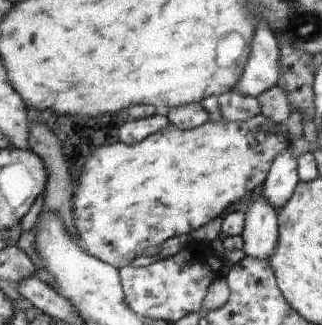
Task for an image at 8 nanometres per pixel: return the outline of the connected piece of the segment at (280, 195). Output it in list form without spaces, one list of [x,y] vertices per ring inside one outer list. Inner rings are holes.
[[[291,149],[277,157],[269,169],[268,179],[262,185],[262,196],[278,213],[288,203],[299,184],[297,161]]]

